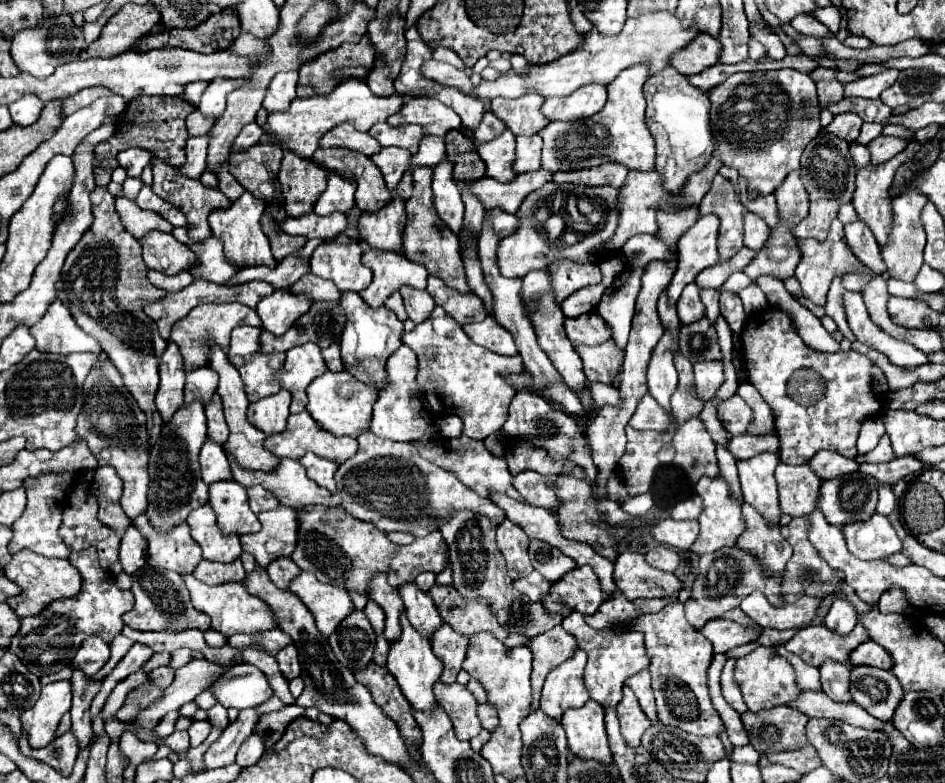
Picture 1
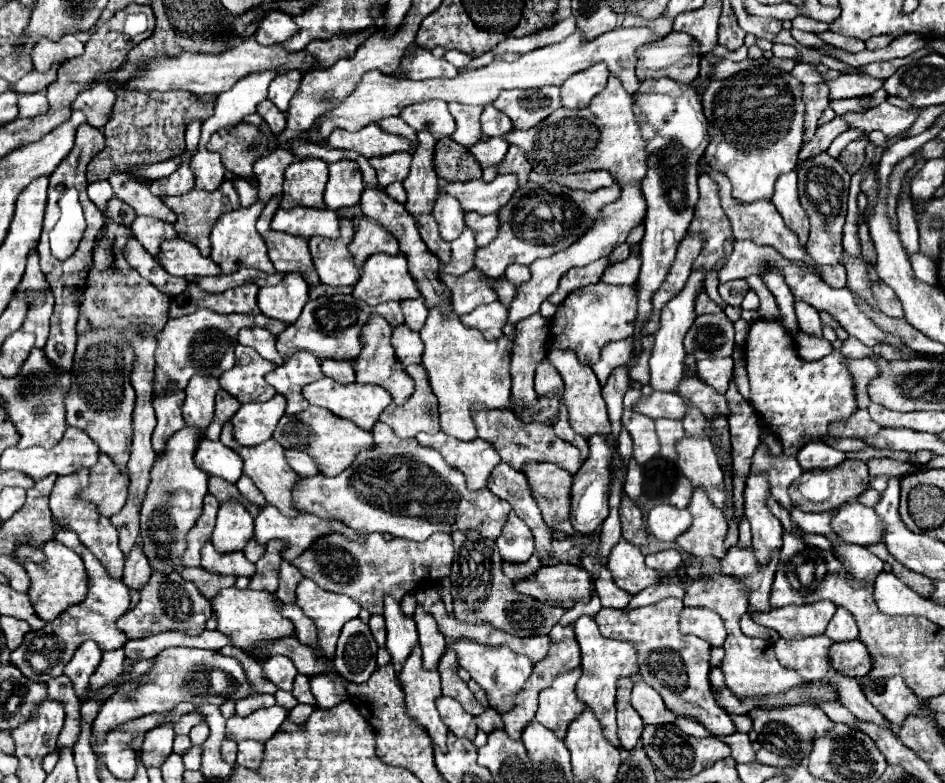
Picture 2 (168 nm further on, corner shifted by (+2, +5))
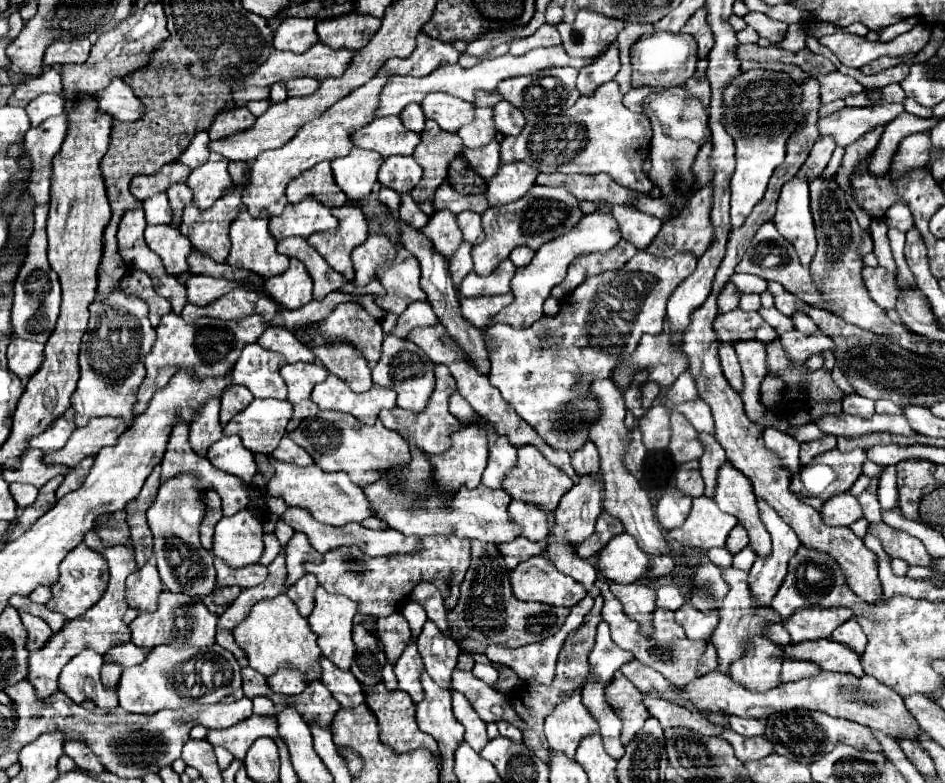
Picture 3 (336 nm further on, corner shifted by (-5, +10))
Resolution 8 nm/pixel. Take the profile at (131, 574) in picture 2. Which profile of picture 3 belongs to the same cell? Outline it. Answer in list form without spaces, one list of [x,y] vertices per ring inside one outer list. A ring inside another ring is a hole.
[[[147,563],[127,577],[127,605],[141,613],[153,613],[157,609],[157,599],[163,589],[165,587],[159,579],[157,567]]]

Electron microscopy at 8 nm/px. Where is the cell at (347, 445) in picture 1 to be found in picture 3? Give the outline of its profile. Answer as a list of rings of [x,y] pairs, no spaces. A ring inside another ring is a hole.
[[[321,411],[313,421],[305,421],[297,431],[289,433],[291,439],[301,445],[311,457],[313,461],[323,469],[323,471],[343,471],[351,477],[351,481],[359,487],[367,487],[371,483],[375,483],[379,479],[381,473],[387,473],[391,467],[397,465],[407,465],[411,461],[411,451],[409,445],[403,437],[399,437],[395,431],[383,427],[381,421],[377,421],[375,425],[363,425],[359,423],[359,419],[355,419],[353,415],[347,413],[339,413],[339,411]]]

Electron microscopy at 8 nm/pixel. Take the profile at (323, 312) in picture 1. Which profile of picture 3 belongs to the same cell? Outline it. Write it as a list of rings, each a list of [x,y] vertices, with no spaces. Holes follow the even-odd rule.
[[[341,303],[329,319],[319,323],[317,333],[313,335],[315,345],[325,343],[327,339],[347,339],[371,365],[375,365],[381,357],[385,333],[381,323],[375,321],[359,303]]]

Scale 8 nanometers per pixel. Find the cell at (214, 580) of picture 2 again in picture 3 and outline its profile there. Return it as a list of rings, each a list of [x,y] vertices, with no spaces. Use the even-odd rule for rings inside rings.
[[[217,587],[211,595],[203,597],[207,609],[215,615],[223,615],[223,611],[239,597],[239,587]]]

